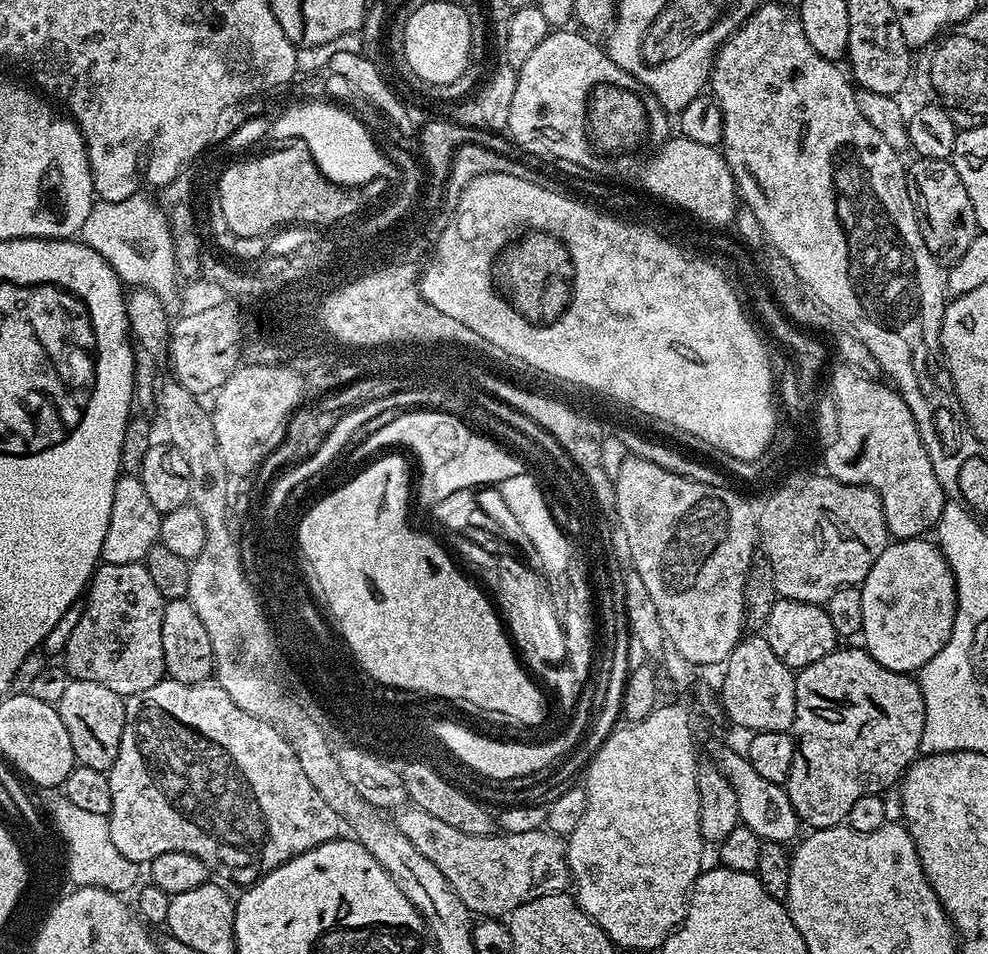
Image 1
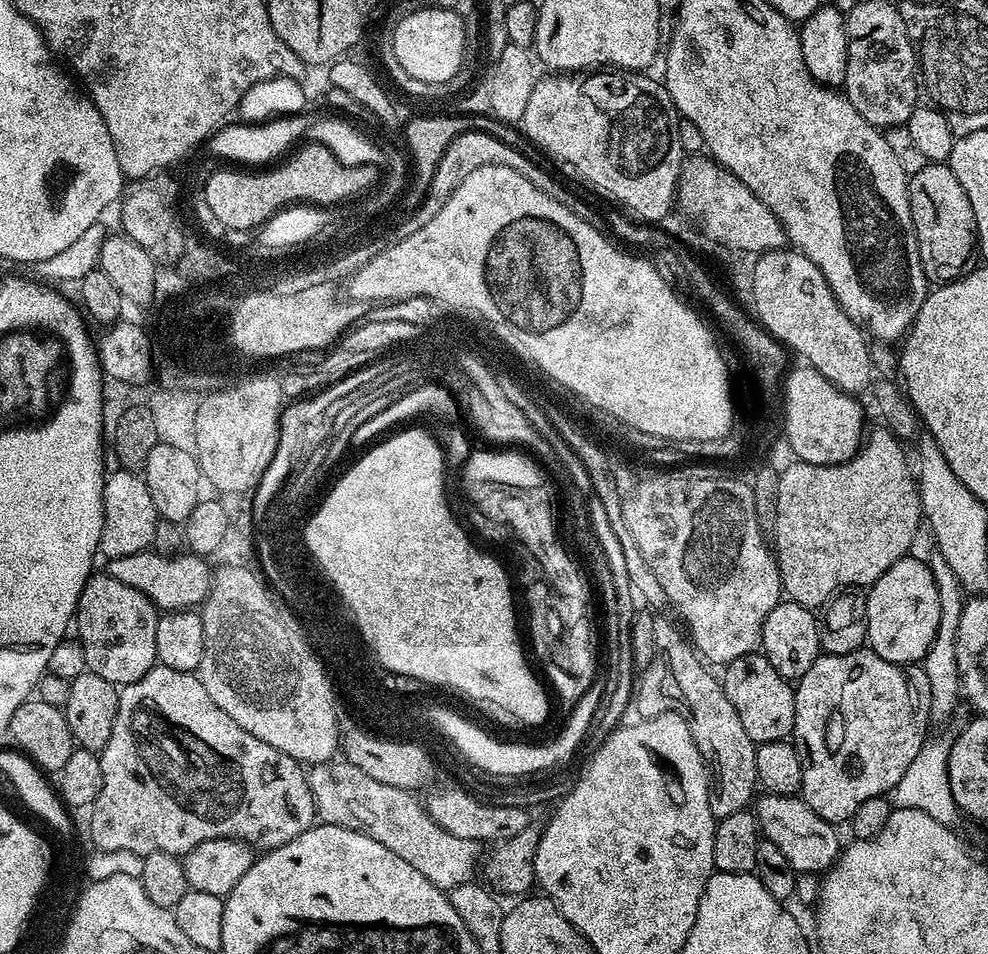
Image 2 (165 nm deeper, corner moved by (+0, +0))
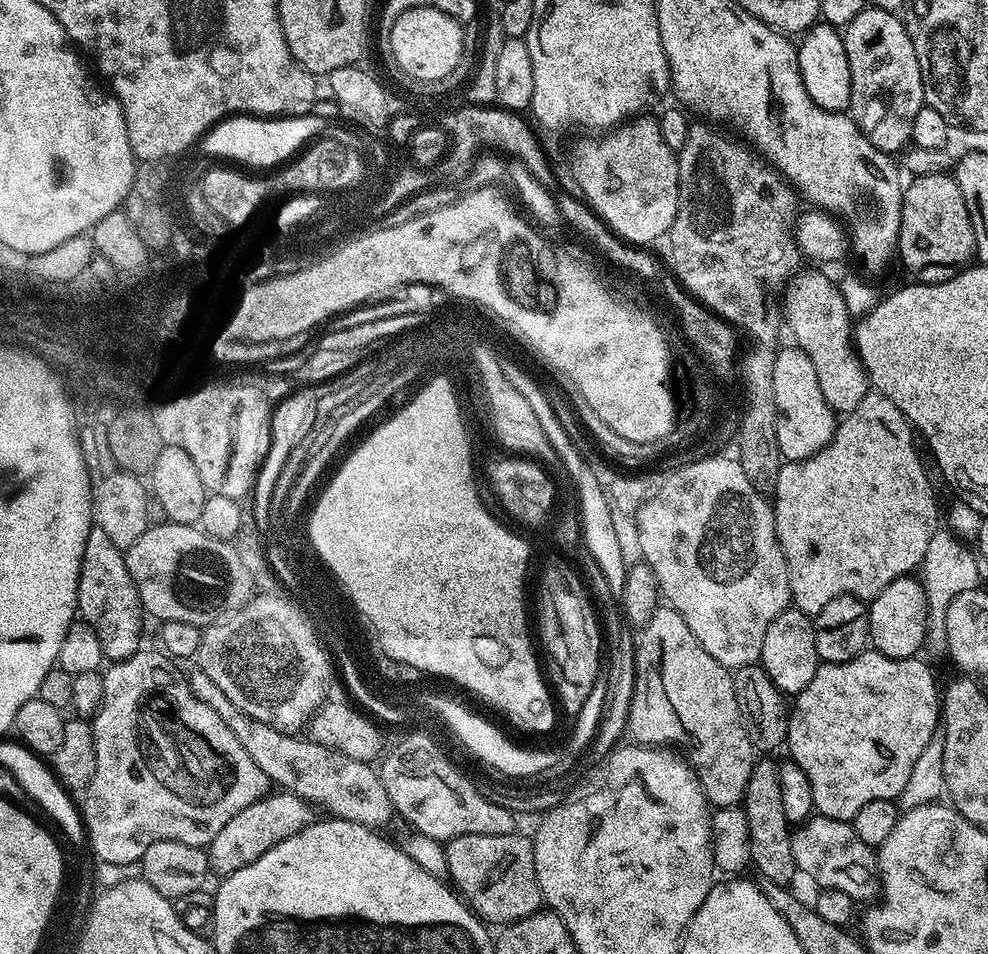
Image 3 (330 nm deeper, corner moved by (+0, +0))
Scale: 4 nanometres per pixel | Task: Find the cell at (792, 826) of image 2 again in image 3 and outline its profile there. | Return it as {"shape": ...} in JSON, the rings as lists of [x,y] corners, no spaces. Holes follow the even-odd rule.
{"shape":[[[819,814],[813,815],[803,827],[793,831],[792,849],[794,850],[796,870],[806,870],[820,884],[821,889],[841,891],[848,894],[855,902],[872,900],[875,896],[877,899],[881,895],[882,885],[880,883],[880,866],[877,853],[869,844],[862,842],[862,838],[858,838],[858,834],[854,834],[849,821],[826,818]]]}

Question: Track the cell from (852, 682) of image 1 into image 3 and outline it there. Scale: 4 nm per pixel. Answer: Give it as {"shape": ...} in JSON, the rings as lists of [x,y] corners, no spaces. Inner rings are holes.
{"shape":[[[866,650],[860,656],[854,657],[850,662],[841,664],[821,663],[816,669],[814,678],[810,678],[810,686],[806,690],[795,693],[796,705],[791,705],[788,714],[788,738],[786,741],[786,752],[789,752],[791,763],[797,764],[810,778],[810,790],[814,794],[814,809],[819,815],[835,820],[852,821],[854,814],[866,806],[866,802],[878,802],[879,800],[896,800],[901,794],[906,782],[910,781],[910,772],[914,764],[921,757],[922,750],[927,748],[933,737],[937,735],[938,725],[942,720],[942,692],[936,688],[936,680],[932,672],[920,661],[920,658],[910,660],[895,660],[889,656],[883,656],[881,652]]]}

